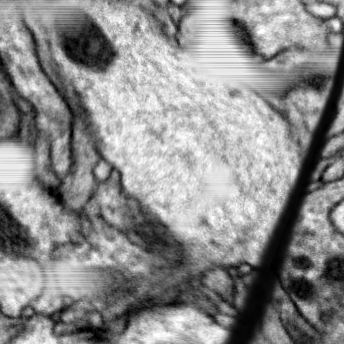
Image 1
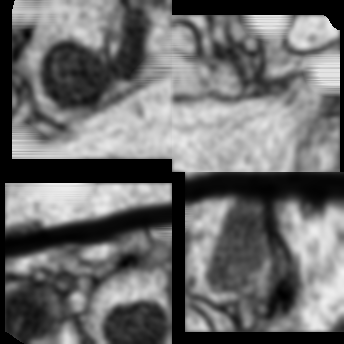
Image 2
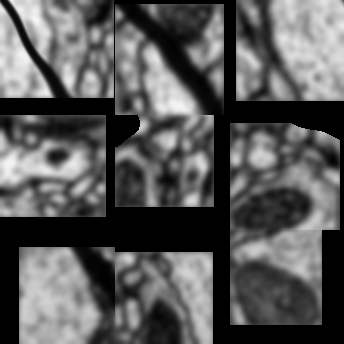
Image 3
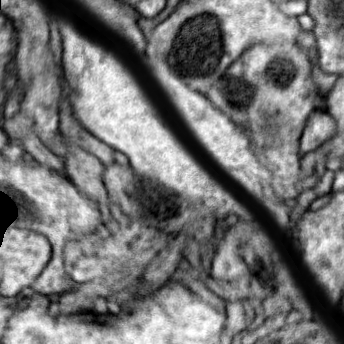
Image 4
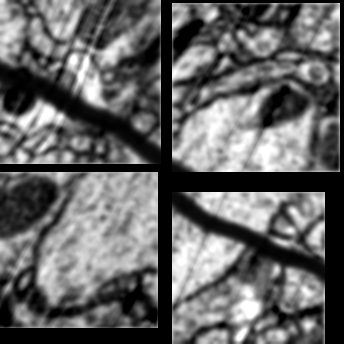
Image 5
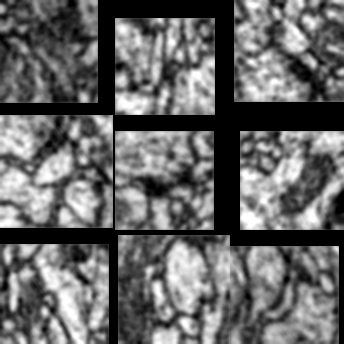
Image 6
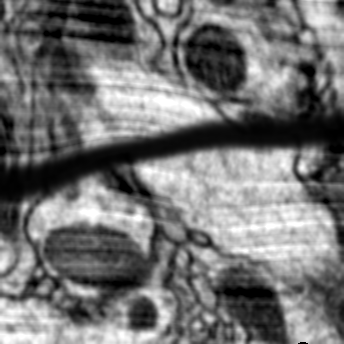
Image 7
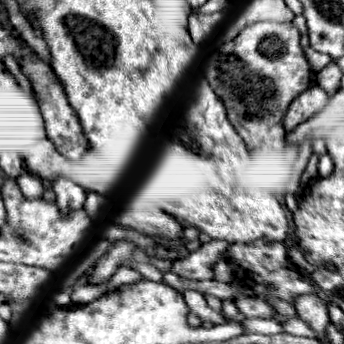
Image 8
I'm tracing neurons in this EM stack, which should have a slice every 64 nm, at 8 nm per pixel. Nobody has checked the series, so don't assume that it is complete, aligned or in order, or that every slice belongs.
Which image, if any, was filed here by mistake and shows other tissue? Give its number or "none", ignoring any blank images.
6

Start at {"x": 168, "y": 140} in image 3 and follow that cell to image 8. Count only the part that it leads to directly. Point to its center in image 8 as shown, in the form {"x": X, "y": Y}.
{"x": 11, "y": 162}

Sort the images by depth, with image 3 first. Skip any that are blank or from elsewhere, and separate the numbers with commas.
3, 7, 5, 2, 1, 4, 8

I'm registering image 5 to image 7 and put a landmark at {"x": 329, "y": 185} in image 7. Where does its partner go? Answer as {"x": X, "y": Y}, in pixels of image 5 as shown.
{"x": 122, "y": 308}

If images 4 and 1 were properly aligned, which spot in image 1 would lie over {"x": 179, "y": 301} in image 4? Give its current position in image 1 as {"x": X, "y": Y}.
{"x": 192, "y": 321}

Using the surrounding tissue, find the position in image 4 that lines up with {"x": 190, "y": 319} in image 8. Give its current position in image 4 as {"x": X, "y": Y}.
{"x": 230, "y": 330}

